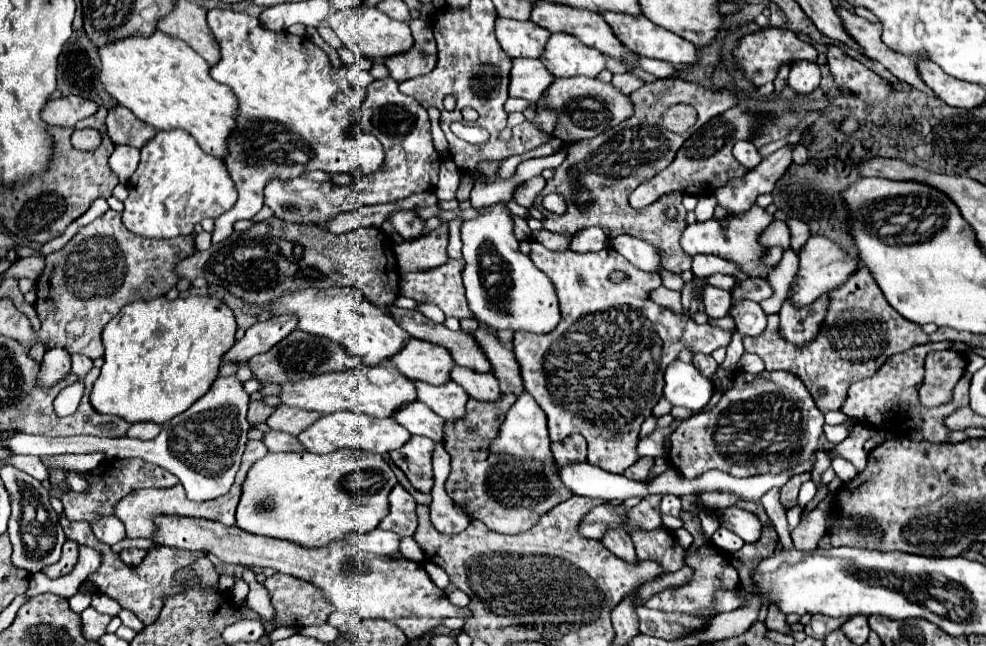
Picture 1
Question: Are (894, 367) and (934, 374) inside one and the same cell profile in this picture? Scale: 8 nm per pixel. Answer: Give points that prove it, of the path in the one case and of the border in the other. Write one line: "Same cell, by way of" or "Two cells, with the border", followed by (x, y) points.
Two cells, with the border (920, 385), (924, 381), (925, 377), (925, 360), (927, 358), (927, 354), (929, 354), (929, 352), (939, 352), (941, 350), (952, 349)

